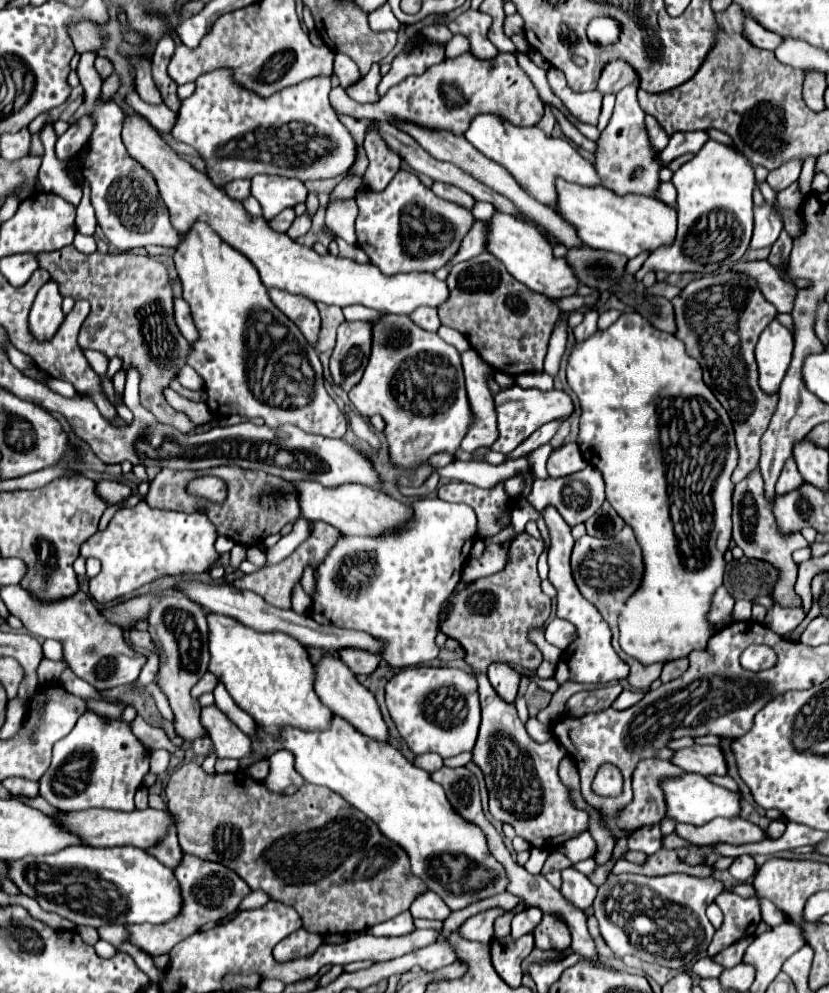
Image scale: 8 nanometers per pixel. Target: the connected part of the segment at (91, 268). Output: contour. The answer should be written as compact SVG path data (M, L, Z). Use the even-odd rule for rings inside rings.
M73 245L63 247L59 253L41 253L39 267L47 269L51 279L59 281L63 297L87 299L91 313L81 325L79 347L101 351L107 359L119 357L121 369L137 369L141 375L139 393L141 405L151 411L159 423L175 425L175 429L191 433L197 427L187 415L177 413L163 397L163 391L177 377L181 367L187 365L191 345L179 333L173 315L173 293L169 275L163 263L149 255L137 253L79 253Z

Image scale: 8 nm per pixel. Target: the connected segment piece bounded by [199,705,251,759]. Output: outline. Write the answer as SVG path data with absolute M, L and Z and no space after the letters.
M217 705L201 707L199 719L201 725L211 733L211 741L215 743L215 753L219 759L241 759L251 753L249 737Z

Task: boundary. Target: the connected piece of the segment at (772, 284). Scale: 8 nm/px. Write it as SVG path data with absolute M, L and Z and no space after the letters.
M739 261L735 263L735 269L743 273L751 273L759 281L759 287L767 301L771 301L779 313L791 313L793 303L797 297L795 285L787 283L771 265L769 261Z

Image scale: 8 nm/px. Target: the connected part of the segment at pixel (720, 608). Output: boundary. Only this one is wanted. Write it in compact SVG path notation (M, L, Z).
M719 587L719 589L715 591L715 595L713 595L713 599L711 599L711 611L709 611L709 615L707 615L707 621L709 621L711 625L715 625L715 623L719 623L719 621L729 619L731 611L733 611L733 605L735 605L735 601L733 601L731 595L727 593L727 589L725 589L725 587Z

